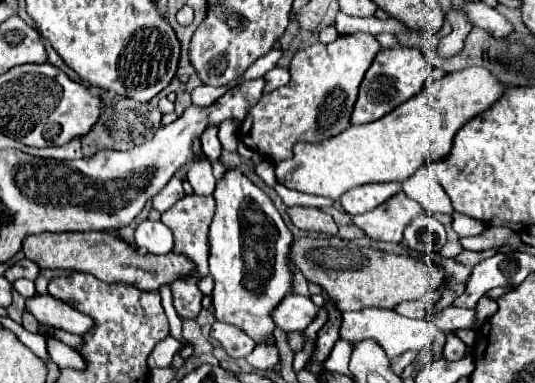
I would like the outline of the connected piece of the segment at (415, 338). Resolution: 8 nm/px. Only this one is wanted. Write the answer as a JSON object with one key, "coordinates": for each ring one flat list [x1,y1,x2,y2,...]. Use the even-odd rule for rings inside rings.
{"coordinates":[[368,308,368,310,358,310,358,312,344,312,342,314,342,328,340,328,340,338,346,338,350,342,358,342,362,338,374,338,390,358,396,358,408,350,426,350,436,336,436,326,428,320,414,320,398,314,396,310,390,308]]}

